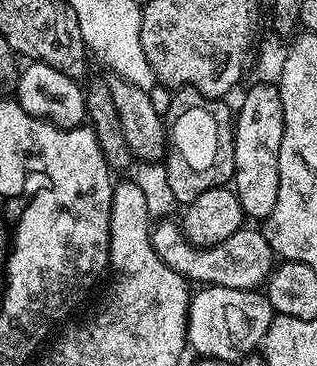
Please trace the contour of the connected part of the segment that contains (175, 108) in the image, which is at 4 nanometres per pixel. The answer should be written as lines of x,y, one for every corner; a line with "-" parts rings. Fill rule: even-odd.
181,87
174,92
171,107
163,115
167,126
167,152
163,158
165,181
178,206
187,206
199,199
203,191
220,189
233,180
235,113
225,103
216,97
204,97
198,89

